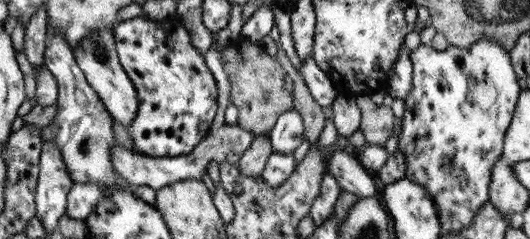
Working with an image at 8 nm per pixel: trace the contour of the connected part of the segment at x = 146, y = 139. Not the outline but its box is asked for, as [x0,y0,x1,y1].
[112,16,218,157]

